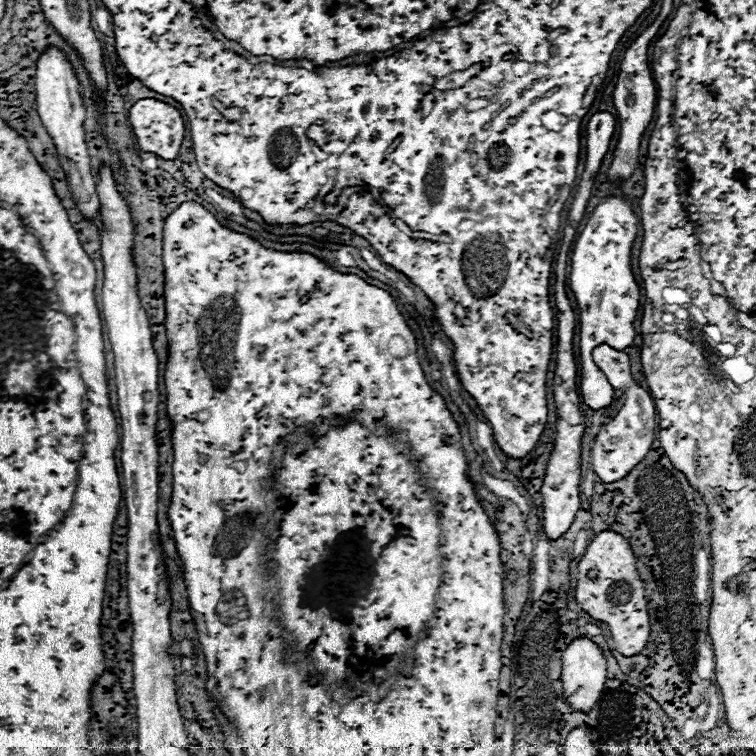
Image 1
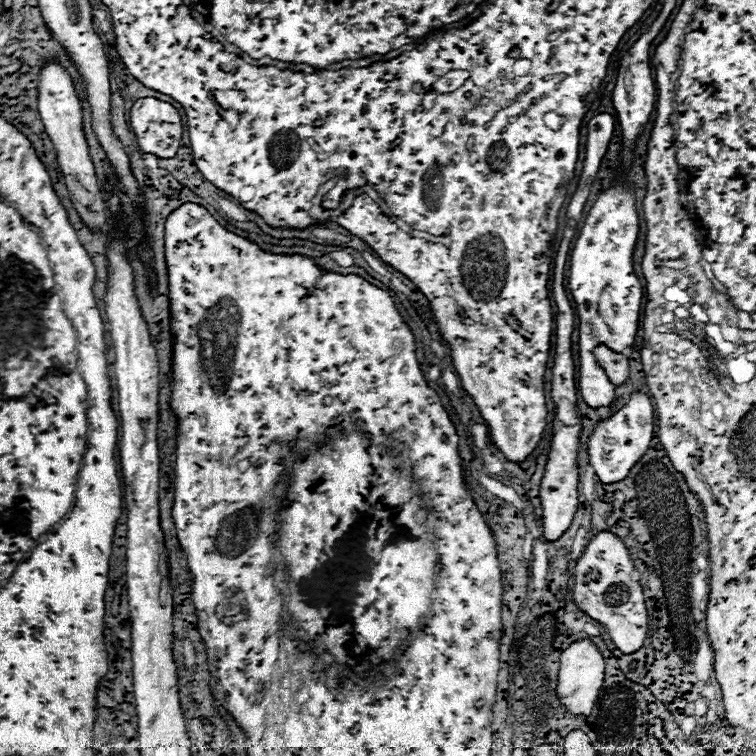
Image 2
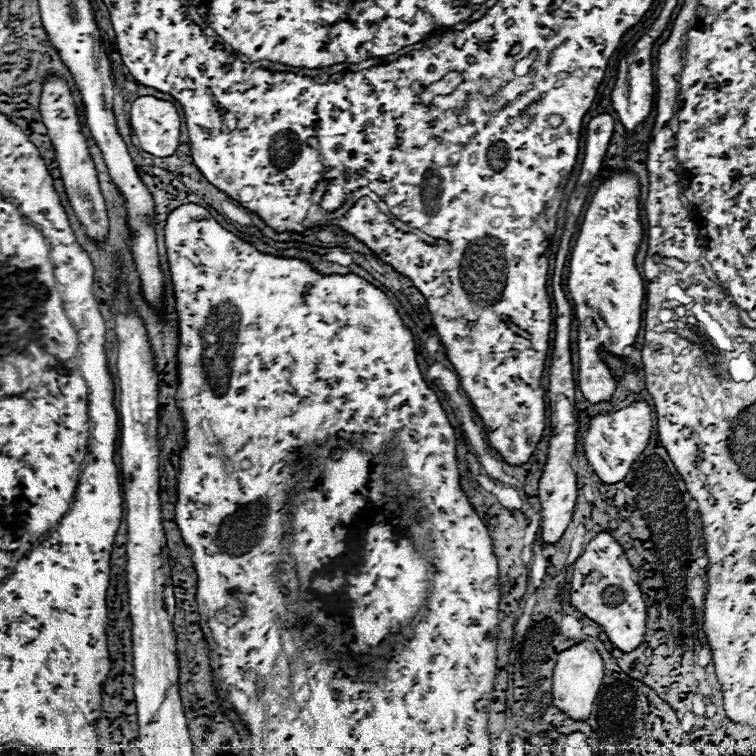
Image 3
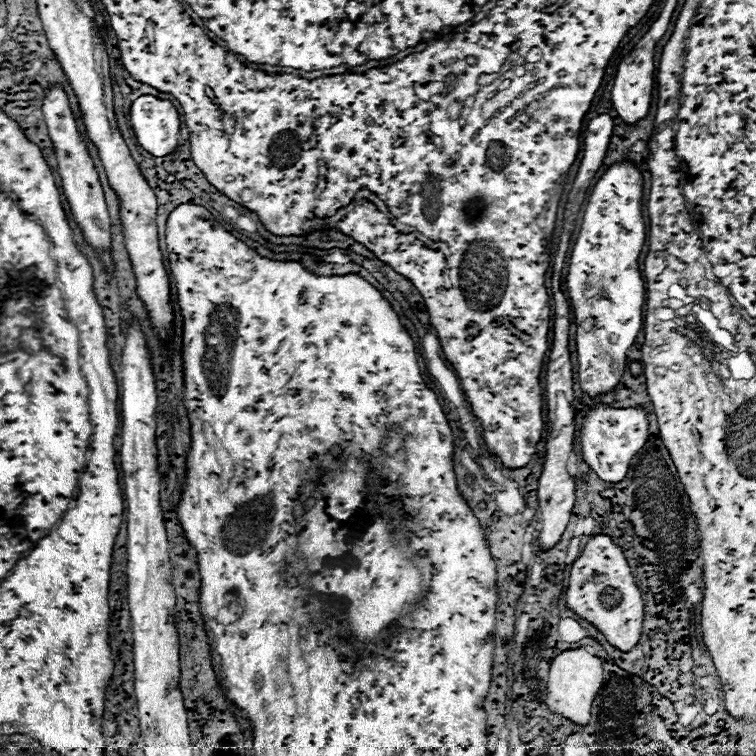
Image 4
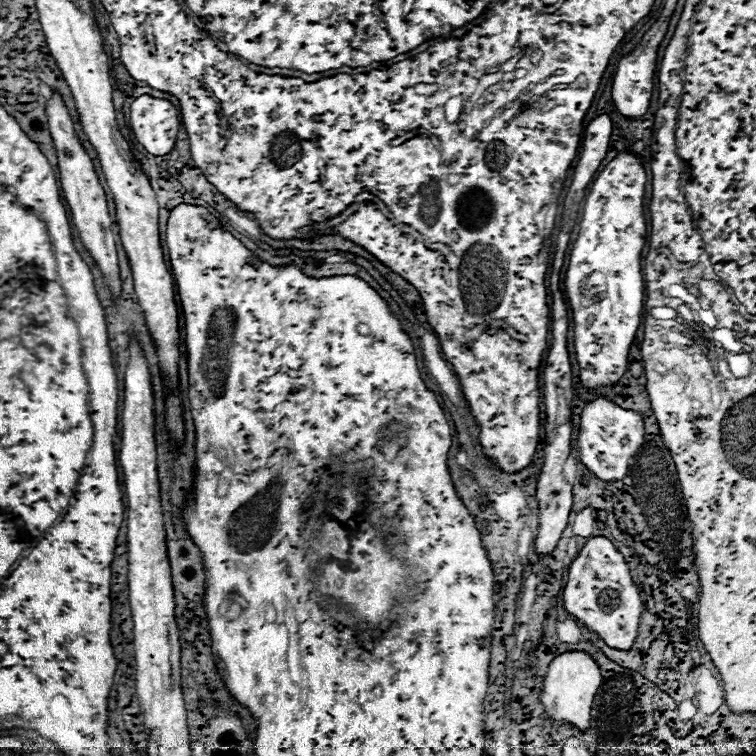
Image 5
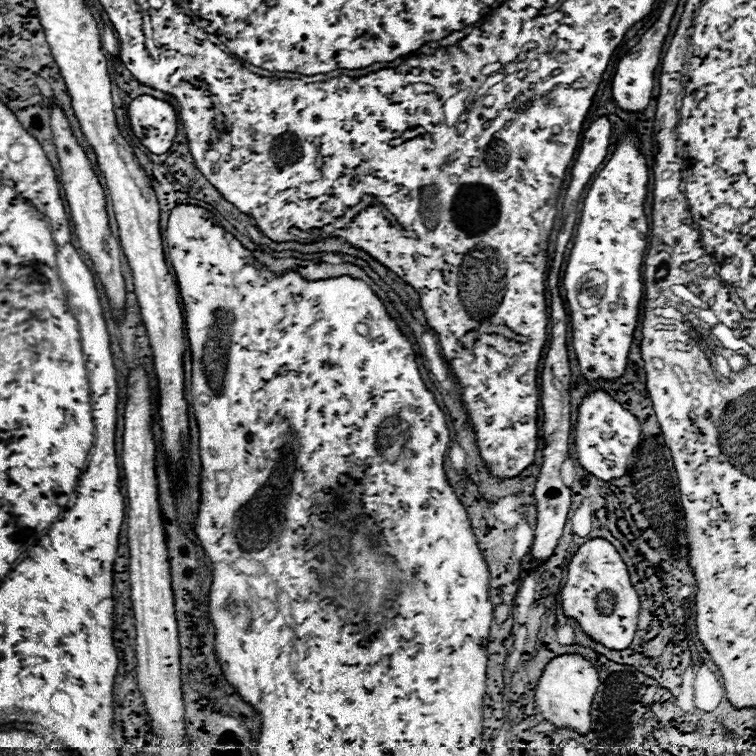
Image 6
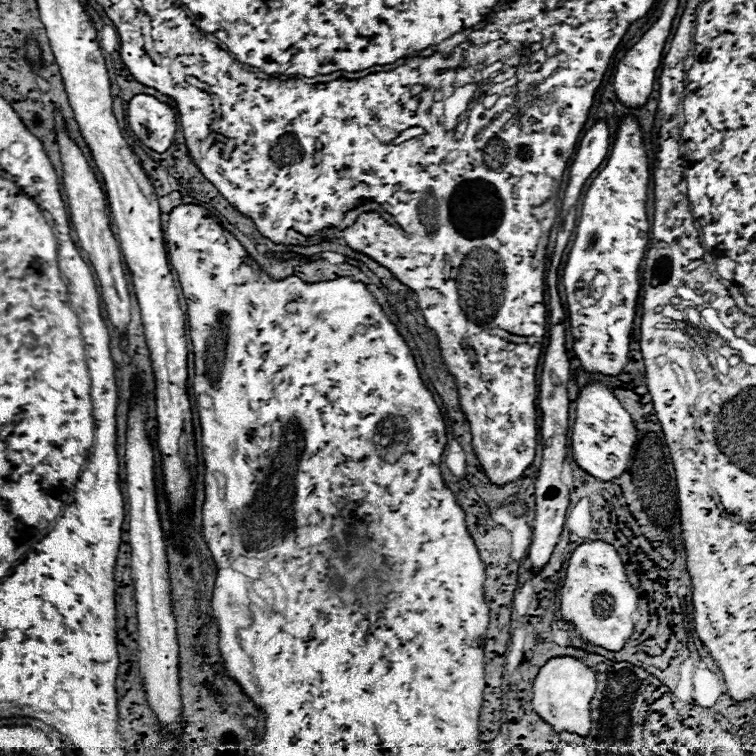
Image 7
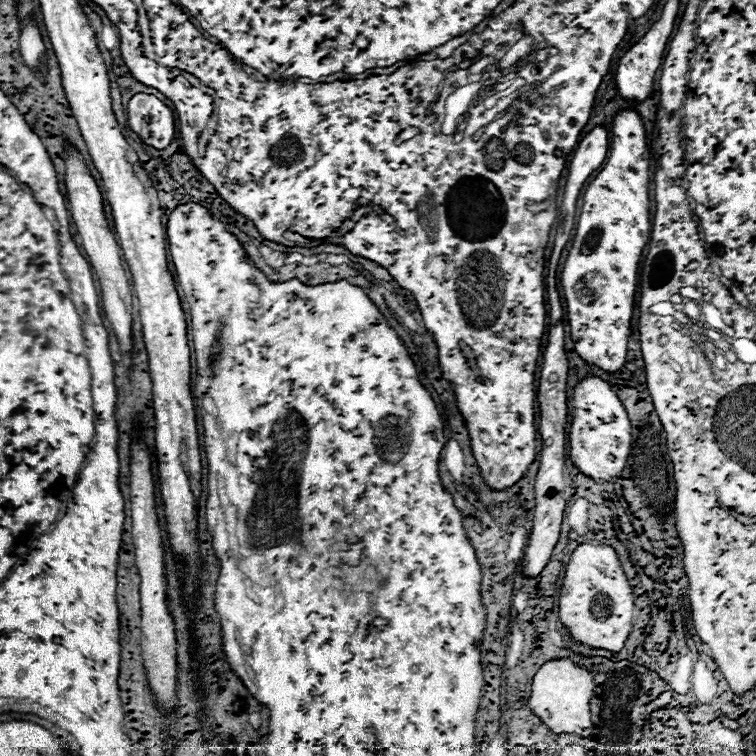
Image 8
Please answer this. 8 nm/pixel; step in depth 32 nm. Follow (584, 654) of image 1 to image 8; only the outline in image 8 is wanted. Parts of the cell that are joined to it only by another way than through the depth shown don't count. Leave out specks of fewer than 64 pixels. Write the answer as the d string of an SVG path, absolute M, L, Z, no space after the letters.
M570 658L562 660L550 660L546 662L532 680L532 692L528 698L530 710L550 728L552 734L574 734L580 738L588 738L592 730L592 718L590 718L590 698L594 694L594 682L592 674L574 664Z

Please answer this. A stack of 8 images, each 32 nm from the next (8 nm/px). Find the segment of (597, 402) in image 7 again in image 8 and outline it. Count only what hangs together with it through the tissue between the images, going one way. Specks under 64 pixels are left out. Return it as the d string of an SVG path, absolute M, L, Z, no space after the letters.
M586 374L574 386L572 394L572 422L568 428L568 446L570 446L570 462L588 478L596 482L610 482L618 476L626 460L630 456L632 446L632 424L622 408L616 392L608 382L598 378L596 374Z

